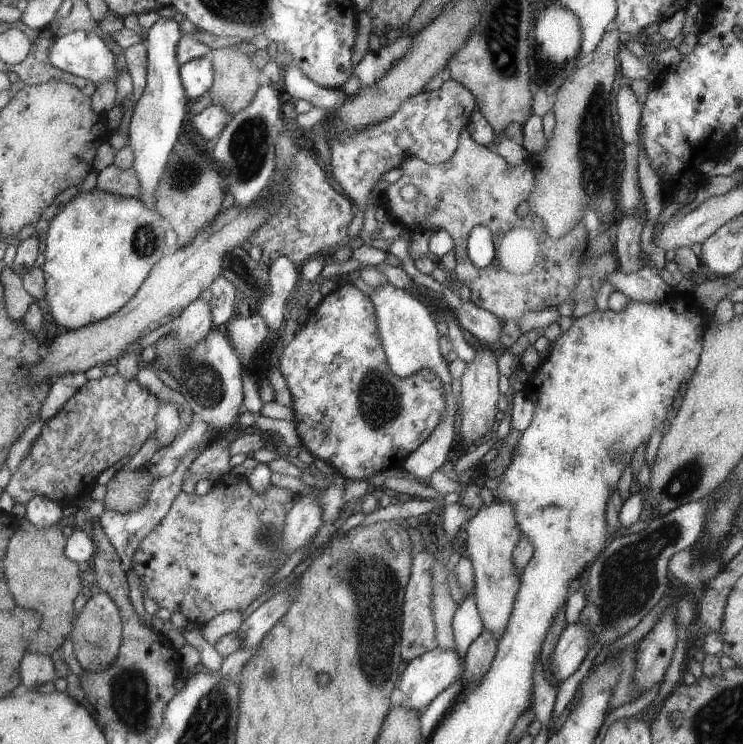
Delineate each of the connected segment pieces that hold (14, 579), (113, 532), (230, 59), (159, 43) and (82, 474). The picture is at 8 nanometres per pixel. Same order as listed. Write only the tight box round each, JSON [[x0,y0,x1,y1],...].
[[2,517,81,655],[98,449,203,569],[208,45,260,118],[127,17,190,206],[4,373,159,511]]

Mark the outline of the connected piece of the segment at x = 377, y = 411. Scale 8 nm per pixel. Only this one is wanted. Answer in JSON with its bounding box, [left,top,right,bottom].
[278,283,445,480]

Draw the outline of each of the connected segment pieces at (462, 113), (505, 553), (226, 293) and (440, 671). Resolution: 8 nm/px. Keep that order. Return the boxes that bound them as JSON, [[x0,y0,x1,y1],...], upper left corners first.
[[328,79,476,238],[464,498,521,640],[207,276,237,330],[397,647,465,709]]

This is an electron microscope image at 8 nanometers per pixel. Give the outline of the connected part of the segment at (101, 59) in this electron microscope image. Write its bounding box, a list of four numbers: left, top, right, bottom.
[48,31,115,86]

